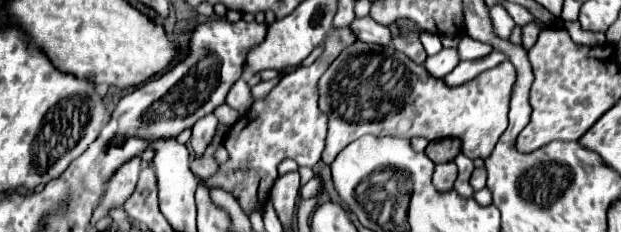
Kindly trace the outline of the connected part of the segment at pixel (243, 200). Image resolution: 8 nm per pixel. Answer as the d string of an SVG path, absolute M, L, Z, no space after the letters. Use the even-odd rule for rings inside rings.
M350 26L334 28L328 36L328 48L324 48L324 52L318 60L314 60L314 64L298 68L292 74L284 76L264 100L254 102L244 114L248 126L238 128L236 122L224 136L222 144L228 150L228 162L220 164L218 172L210 178L204 178L202 184L208 190L222 188L224 192L232 194L244 214L252 214L254 210L264 214L270 188L276 182L276 166L282 160L292 158L294 162L298 162L298 166L310 168L320 160L328 130L328 116L318 108L318 80L326 72L326 68L340 56L340 52L356 40L358 38Z

